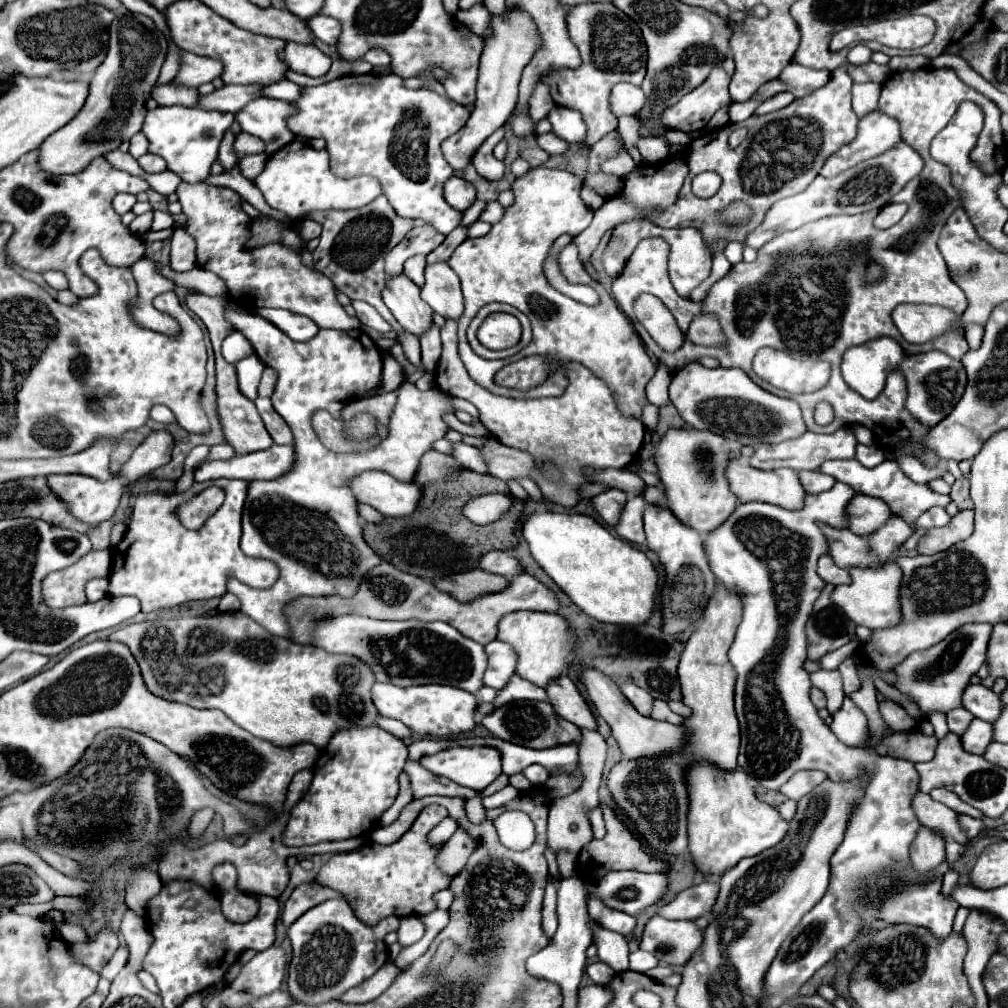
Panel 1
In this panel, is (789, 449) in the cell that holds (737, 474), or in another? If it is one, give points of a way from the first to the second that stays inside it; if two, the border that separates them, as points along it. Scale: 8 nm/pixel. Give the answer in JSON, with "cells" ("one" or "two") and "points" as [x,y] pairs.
{"cells":"two","points":[[748,460],[752,468],[757,468],[761,471],[791,468],[799,473]]}

